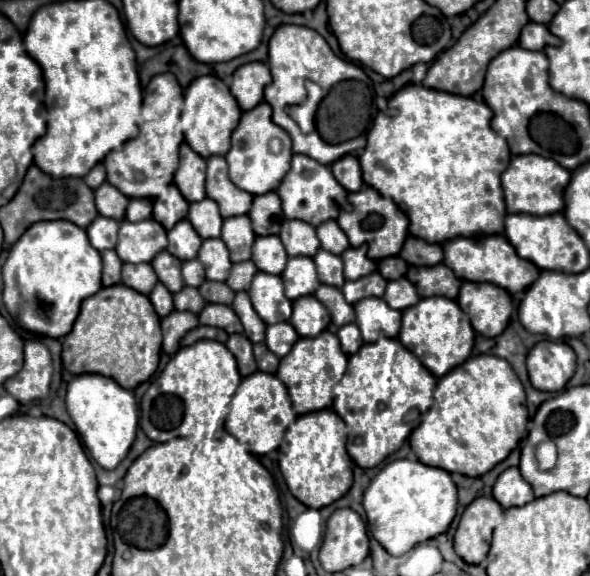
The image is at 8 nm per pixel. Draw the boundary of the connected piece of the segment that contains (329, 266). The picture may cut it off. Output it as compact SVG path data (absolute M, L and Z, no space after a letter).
M319 248L319 252L313 256L315 264L317 264L317 272L323 284L327 286L335 286L341 288L345 284L345 276L343 276L343 262L339 256Z

